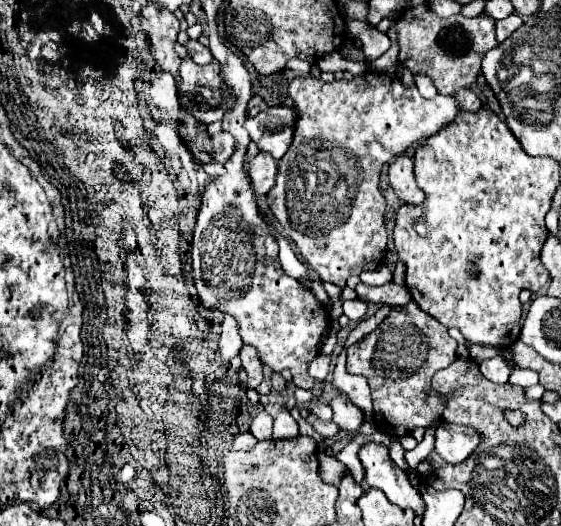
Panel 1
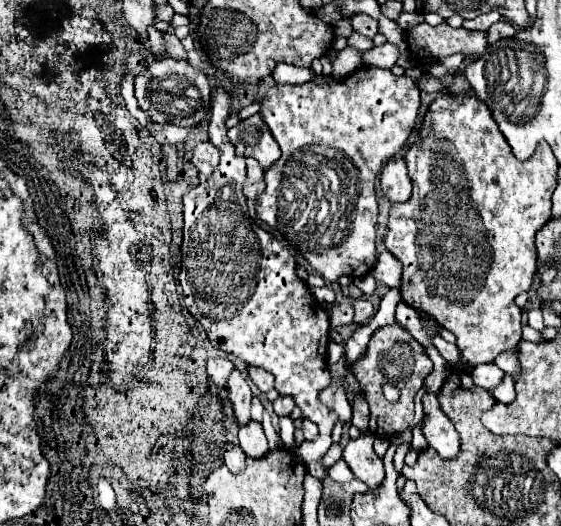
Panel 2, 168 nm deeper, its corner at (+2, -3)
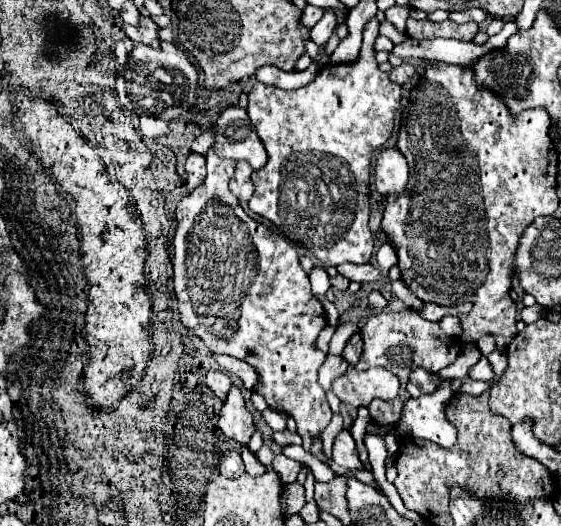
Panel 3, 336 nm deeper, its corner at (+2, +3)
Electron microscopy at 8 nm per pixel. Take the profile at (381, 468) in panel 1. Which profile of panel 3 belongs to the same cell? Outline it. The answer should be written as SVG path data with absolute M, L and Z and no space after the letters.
M341 431L341 433L335 437L331 459L333 459L337 465L343 465L343 467L347 467L347 469L363 469L363 463L359 461L359 455L357 455L355 441L353 441L353 437L351 437L349 431Z

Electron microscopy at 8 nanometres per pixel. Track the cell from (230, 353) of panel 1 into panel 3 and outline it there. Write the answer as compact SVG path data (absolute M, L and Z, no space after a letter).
M207 373L205 385L207 385L207 389L209 389L215 397L225 399L225 395L227 395L229 389L231 389L231 379L229 379L225 373Z

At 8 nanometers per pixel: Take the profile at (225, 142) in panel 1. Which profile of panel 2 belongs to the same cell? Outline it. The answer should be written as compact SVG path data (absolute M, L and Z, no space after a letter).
M205 141L205 143L199 143L193 151L193 163L199 171L200 183L205 182L213 173L215 167L217 167L217 161L219 161L219 155L221 151L211 143L211 141Z

